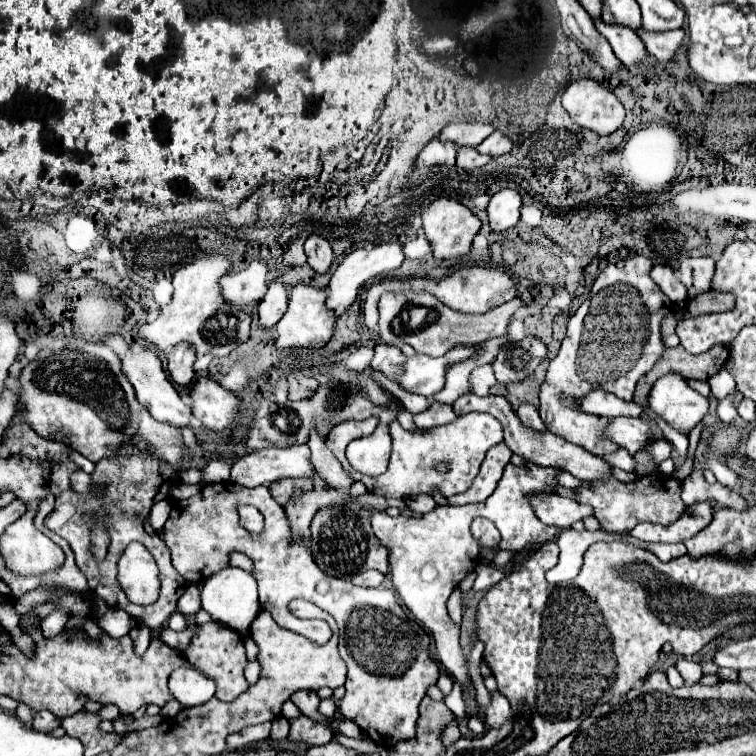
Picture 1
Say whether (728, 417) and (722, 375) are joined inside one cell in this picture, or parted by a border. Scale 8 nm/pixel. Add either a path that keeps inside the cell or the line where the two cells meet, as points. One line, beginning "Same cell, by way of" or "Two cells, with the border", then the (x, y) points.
Two cells, with the border (719, 401), (722, 400), (722, 398), (726, 398), (726, 396), (728, 396), (730, 392), (734, 392), (734, 390), (736, 389)

